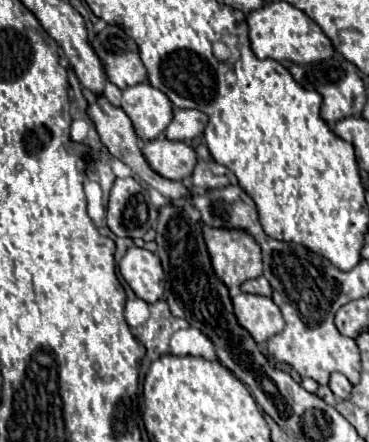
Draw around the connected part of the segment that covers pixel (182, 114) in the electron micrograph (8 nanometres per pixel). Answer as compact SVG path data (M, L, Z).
M174 108L174 118L166 128L168 140L192 140L204 132L204 122L208 124L208 116L200 110L182 110Z

